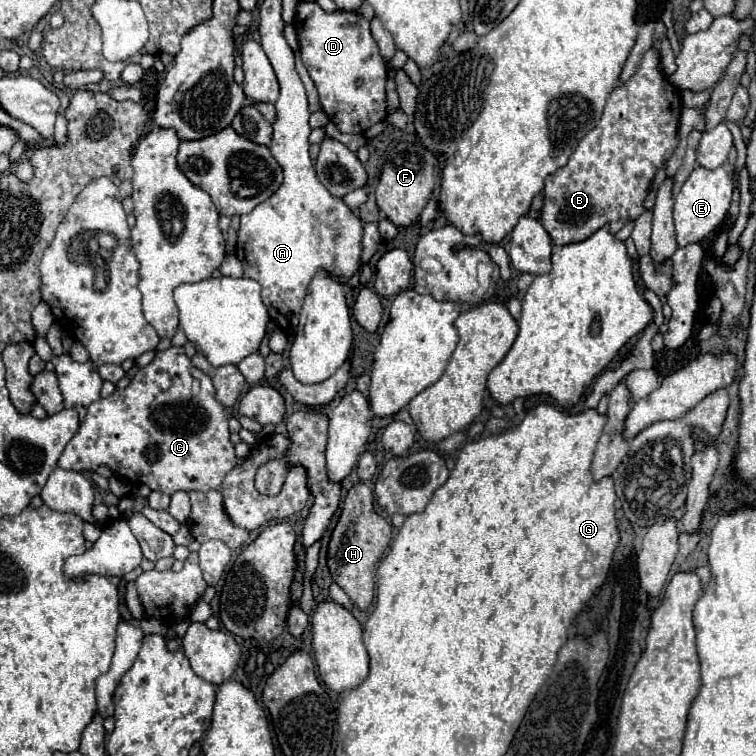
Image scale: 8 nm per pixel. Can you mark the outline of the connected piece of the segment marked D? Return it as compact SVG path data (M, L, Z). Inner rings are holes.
M300 1L294 17L300 55L320 97L320 105L342 133L364 133L386 117L386 65L370 35L368 21L350 11L326 13L314 1Z

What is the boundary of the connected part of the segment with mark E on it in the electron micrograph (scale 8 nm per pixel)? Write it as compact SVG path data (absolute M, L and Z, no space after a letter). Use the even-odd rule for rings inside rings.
M696 167L690 173L680 193L674 197L674 223L676 223L676 239L680 247L702 241L726 217L732 201L732 191L734 191L732 177L724 167L712 171L704 167Z

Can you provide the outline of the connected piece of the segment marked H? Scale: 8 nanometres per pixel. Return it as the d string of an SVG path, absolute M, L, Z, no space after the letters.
M356 483L344 501L344 509L340 515L340 521L336 523L330 543L328 543L328 569L332 573L332 579L336 585L340 585L350 601L366 611L372 605L374 595L374 571L384 555L386 547L390 545L392 529L384 517L380 517L374 511L374 495L372 489L366 483Z

